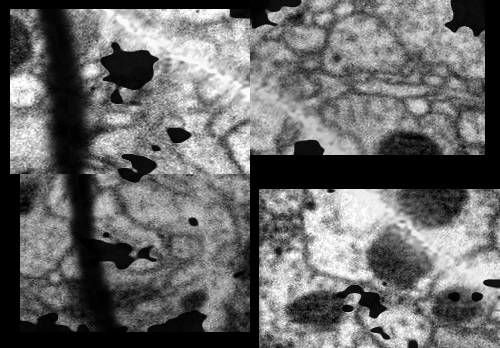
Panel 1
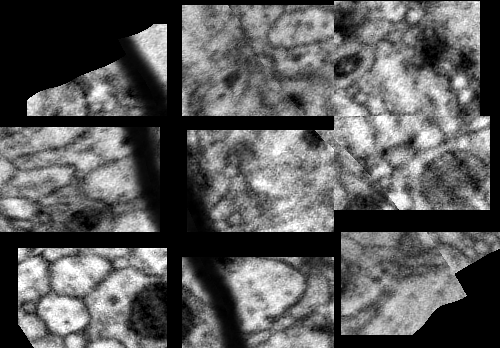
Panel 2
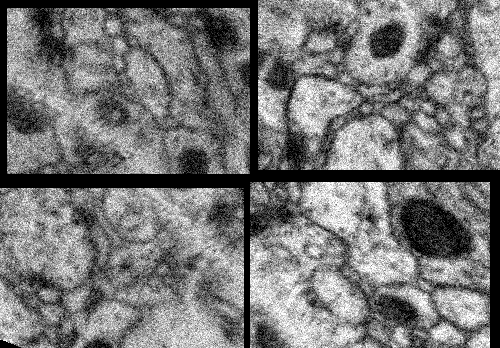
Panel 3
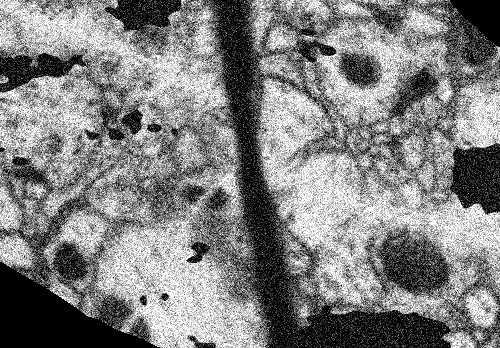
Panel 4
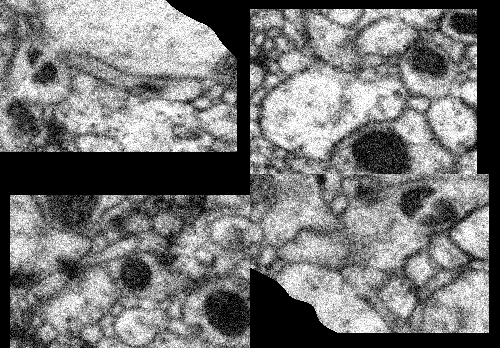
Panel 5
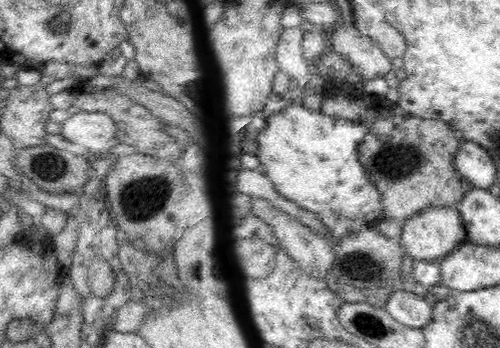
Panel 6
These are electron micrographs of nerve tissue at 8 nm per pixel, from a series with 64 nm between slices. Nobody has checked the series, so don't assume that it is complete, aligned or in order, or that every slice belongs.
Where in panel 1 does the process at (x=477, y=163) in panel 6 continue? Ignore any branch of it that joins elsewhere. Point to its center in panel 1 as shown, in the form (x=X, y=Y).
(x=479, y=129)

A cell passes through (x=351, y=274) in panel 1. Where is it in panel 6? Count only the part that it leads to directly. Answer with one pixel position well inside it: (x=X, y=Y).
(x=316, y=160)

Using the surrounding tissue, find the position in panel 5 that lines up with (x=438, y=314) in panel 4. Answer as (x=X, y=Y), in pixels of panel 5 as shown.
(x=440, y=160)

